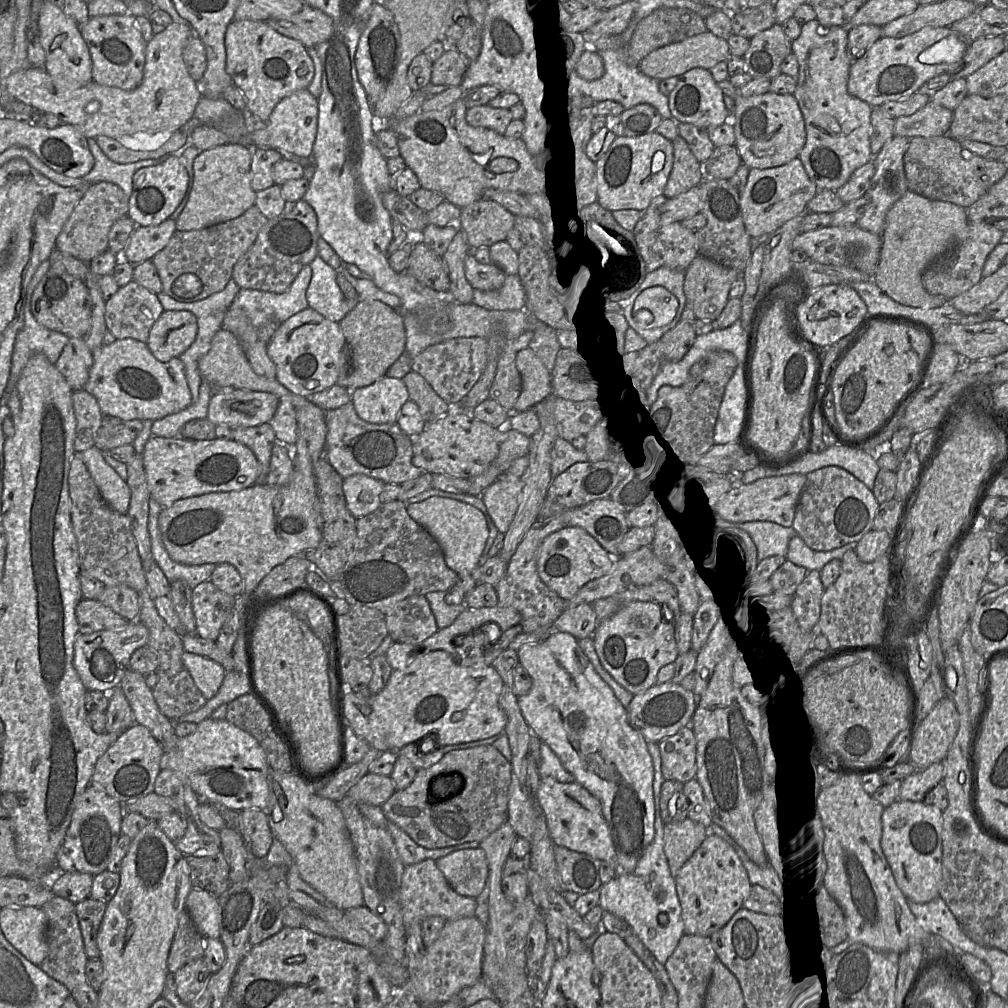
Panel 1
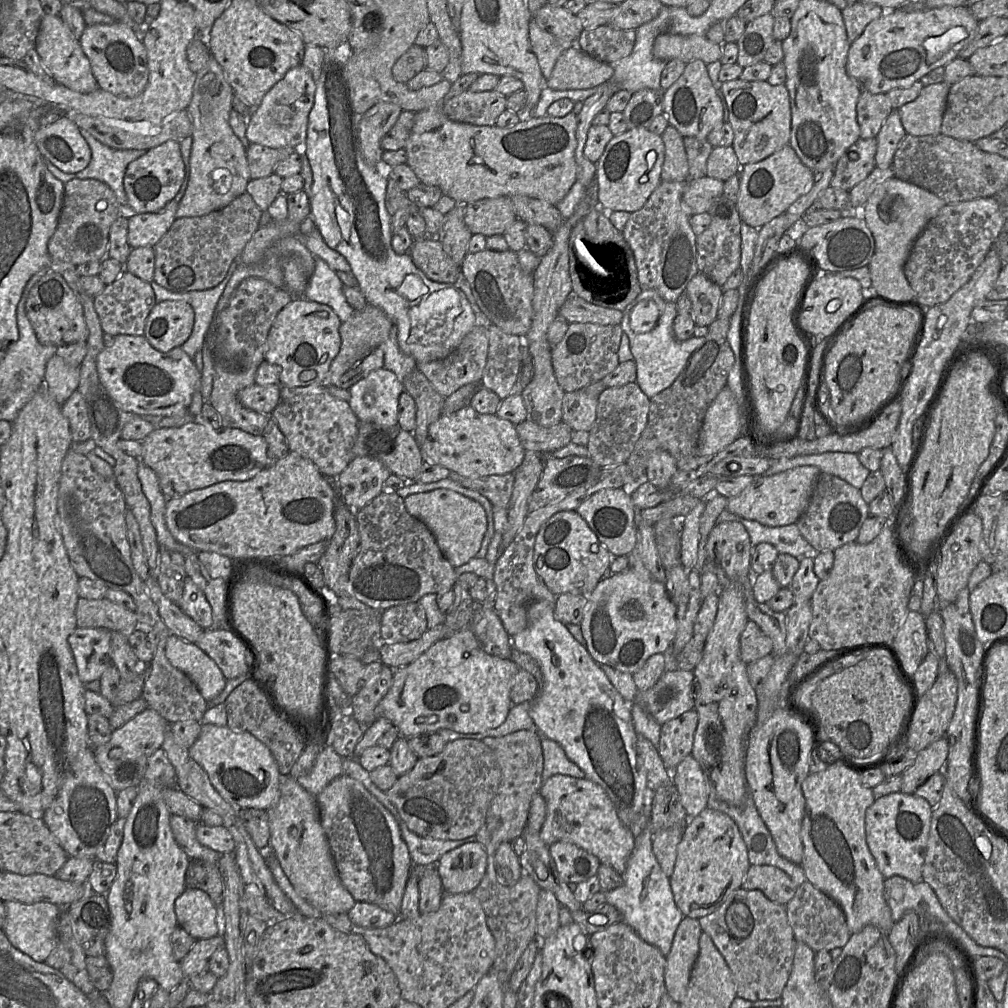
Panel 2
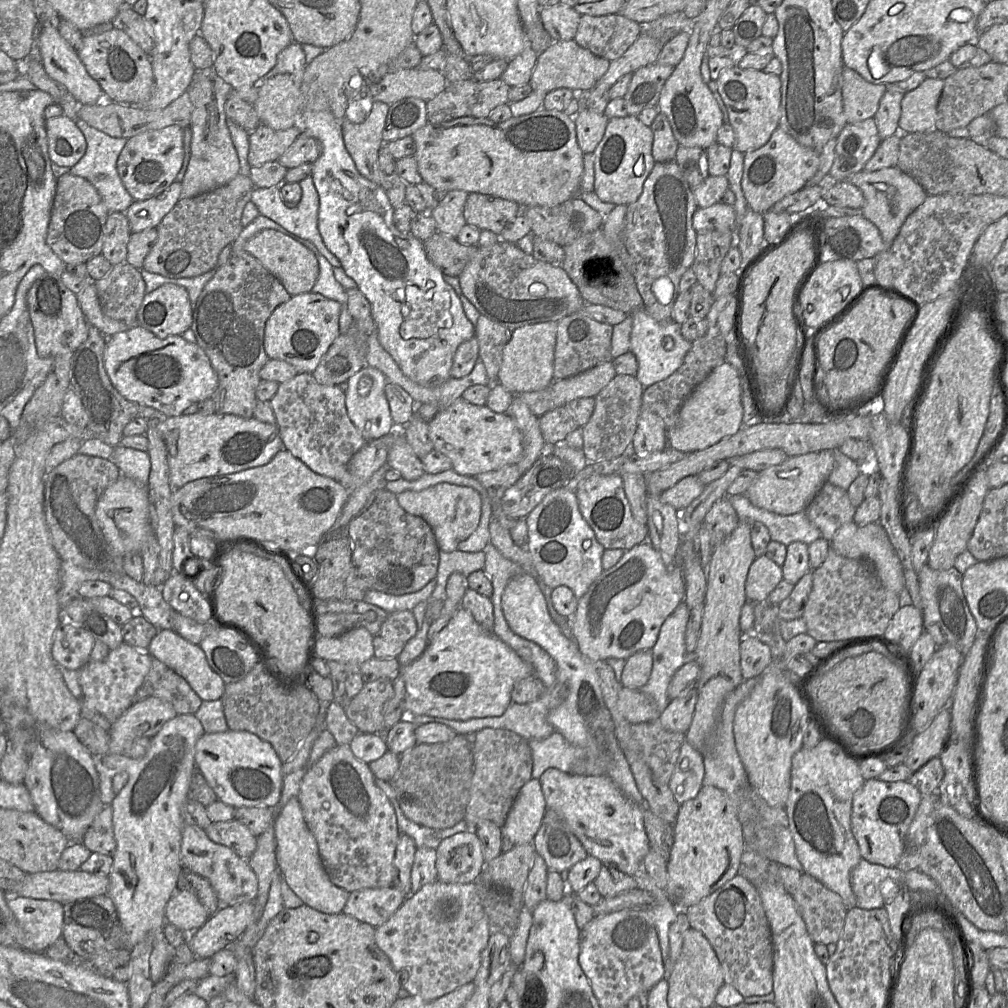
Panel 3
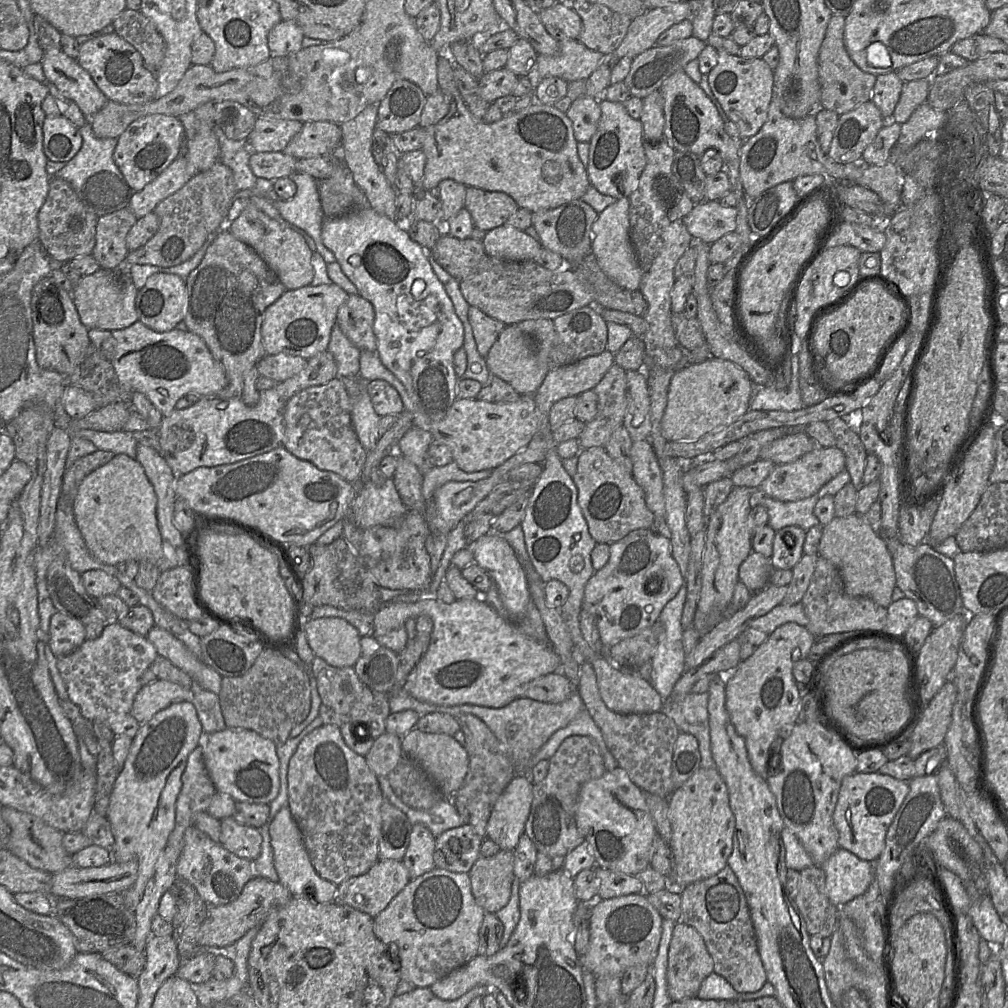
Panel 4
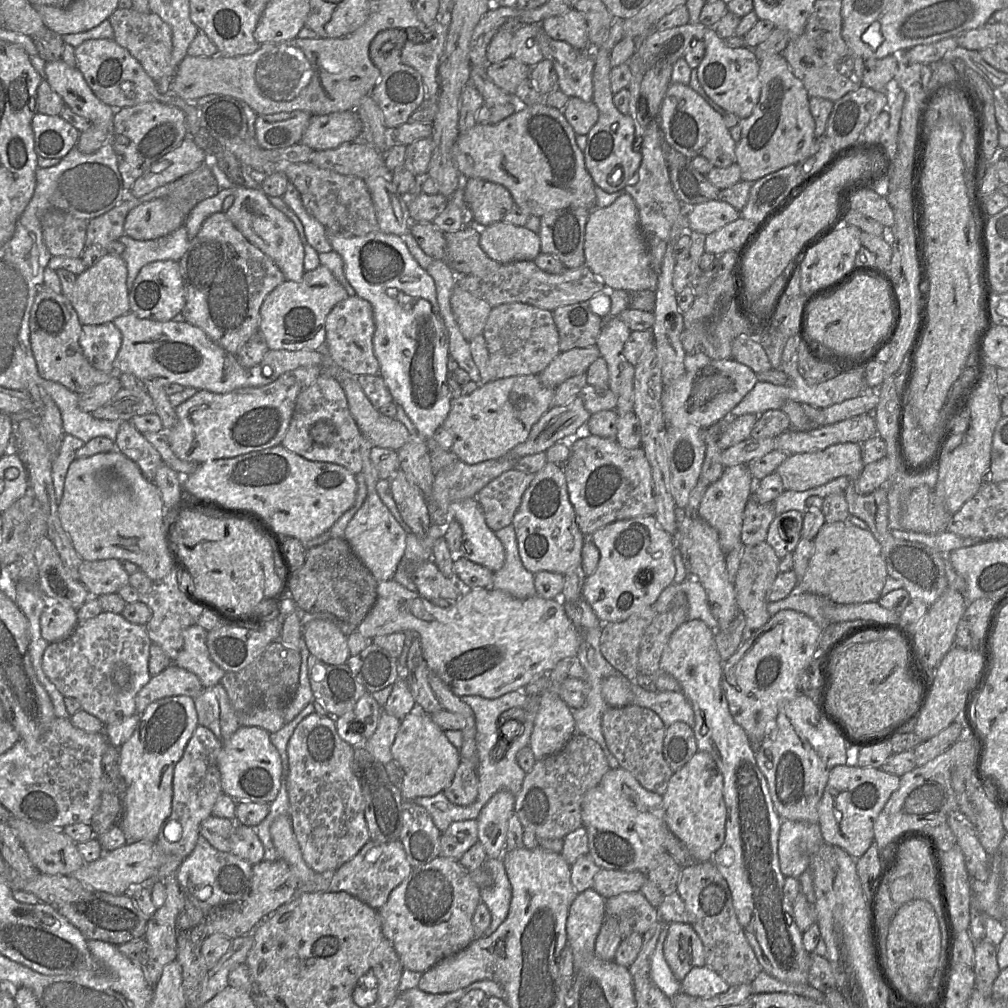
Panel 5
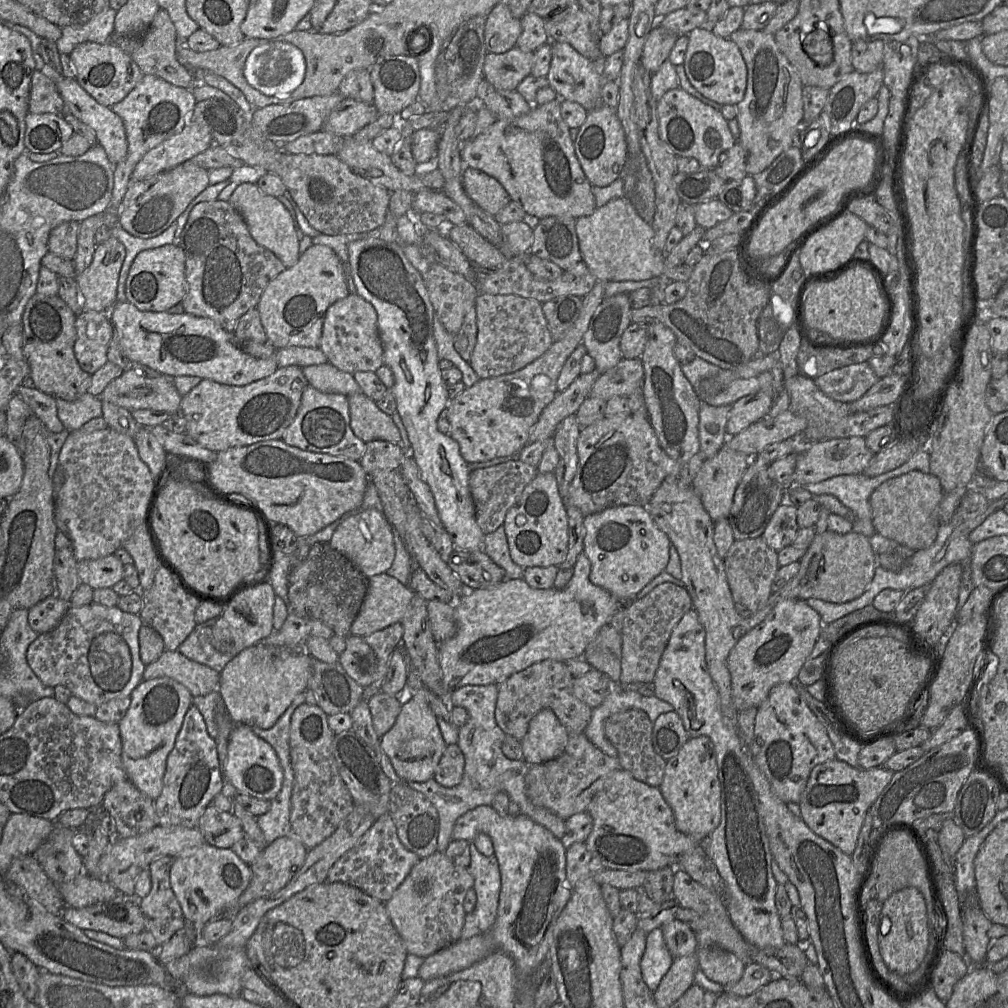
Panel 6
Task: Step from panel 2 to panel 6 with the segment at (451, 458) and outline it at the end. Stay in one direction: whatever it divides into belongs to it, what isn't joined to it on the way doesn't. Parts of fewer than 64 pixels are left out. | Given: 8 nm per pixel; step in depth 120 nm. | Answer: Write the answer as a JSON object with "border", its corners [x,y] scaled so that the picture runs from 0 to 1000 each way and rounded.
{"border":[[[592,279],[588,287],[577,296],[577,308],[567,325],[558,336],[550,338],[538,353],[512,369],[475,376],[446,396],[443,402],[445,431],[454,439],[456,450],[463,460],[512,452],[524,439],[528,424],[554,390],[553,376],[559,362],[576,341],[584,319],[599,296],[599,283],[599,280]]]}

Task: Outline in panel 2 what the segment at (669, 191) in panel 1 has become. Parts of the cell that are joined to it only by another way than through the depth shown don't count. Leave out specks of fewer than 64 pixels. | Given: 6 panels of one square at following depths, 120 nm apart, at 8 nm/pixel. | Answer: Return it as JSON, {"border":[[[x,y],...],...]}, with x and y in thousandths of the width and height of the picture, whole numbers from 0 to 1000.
{"border":[[[664,124],[656,134],[660,144],[660,159],[656,171],[659,181],[682,181],[684,163],[677,134]]]}

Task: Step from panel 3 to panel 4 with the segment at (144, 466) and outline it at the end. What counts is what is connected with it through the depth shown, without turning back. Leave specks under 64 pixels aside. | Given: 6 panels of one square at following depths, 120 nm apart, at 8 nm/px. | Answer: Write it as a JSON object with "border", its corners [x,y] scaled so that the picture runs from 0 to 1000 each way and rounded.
{"border":[[[81,426],[71,429],[70,434],[81,434],[90,438],[98,446],[110,447],[115,450],[125,450],[134,455],[136,438],[131,434],[132,429],[117,427],[113,429],[100,429]]]}

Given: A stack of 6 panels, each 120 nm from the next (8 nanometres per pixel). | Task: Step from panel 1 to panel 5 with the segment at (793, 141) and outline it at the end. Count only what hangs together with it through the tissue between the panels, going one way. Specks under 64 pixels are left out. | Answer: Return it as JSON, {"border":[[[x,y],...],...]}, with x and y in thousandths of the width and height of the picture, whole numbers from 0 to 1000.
{"border":[[[708,28],[700,29],[697,42],[699,56],[690,68],[695,85],[712,105],[731,114],[734,119],[742,117],[753,101],[755,93],[754,64],[749,51],[741,47],[723,47]]]}

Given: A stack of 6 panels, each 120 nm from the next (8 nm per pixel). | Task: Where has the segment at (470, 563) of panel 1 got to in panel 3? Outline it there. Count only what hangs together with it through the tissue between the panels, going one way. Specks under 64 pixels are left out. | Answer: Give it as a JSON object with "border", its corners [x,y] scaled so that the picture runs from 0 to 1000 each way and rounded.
{"border":[[[436,479],[419,487],[401,487],[393,491],[396,501],[406,510],[420,514],[429,524],[438,547],[449,548],[474,523],[478,496],[467,483]]]}

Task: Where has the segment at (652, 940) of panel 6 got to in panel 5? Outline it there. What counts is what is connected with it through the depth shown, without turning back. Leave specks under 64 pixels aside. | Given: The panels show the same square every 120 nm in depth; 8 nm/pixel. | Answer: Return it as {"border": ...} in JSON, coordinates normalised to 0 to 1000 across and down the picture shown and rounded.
{"border":[[[662,920],[654,927],[647,952],[644,969],[646,973],[665,991],[676,982],[676,975],[669,969],[659,950],[659,935],[662,930]]]}

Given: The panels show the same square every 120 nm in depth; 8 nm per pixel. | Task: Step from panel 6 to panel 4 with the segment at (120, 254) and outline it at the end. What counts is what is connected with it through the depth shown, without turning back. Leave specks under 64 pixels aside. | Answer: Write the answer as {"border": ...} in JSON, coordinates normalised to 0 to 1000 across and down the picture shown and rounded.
{"border":[[[99,265],[92,272],[81,274],[70,290],[80,319],[87,325],[103,327],[123,326],[138,318],[134,306],[137,287],[130,279],[129,272],[118,267]]]}

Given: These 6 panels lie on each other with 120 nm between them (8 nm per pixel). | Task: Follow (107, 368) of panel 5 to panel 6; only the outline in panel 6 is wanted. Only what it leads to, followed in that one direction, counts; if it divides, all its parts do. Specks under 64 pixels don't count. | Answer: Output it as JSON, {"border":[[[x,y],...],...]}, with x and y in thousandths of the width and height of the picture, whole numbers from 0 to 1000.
{"border":[[[82,306],[75,313],[74,324],[74,354],[84,369],[92,371],[108,358],[106,349],[113,332],[113,323],[108,311]]]}

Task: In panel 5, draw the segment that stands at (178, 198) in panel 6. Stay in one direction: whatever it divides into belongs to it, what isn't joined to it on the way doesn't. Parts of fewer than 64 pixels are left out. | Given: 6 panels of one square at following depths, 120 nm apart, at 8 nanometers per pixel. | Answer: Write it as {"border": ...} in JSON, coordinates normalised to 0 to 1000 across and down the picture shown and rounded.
{"border":[[[153,196],[139,200],[126,212],[122,228],[123,232],[134,238],[152,238],[164,234],[180,225],[184,216],[175,207],[170,206],[163,197]]]}

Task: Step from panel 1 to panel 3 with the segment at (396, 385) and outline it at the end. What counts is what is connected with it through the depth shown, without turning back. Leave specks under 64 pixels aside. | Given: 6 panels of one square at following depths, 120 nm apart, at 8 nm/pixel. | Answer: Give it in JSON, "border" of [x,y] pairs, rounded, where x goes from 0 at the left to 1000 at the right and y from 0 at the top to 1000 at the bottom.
{"border":[[[364,362],[344,377],[342,392],[345,413],[363,438],[375,436],[392,425],[382,392],[384,380],[377,367]]]}

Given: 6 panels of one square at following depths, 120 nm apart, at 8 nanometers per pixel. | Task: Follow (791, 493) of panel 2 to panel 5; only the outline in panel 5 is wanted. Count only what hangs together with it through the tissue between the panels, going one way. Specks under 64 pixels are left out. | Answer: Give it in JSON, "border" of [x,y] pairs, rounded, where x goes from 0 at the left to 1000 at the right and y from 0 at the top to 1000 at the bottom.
{"border":[[[833,439],[811,448],[783,451],[769,467],[776,475],[779,486],[799,487],[821,479],[834,472],[850,475],[858,464],[855,455],[856,439]]]}

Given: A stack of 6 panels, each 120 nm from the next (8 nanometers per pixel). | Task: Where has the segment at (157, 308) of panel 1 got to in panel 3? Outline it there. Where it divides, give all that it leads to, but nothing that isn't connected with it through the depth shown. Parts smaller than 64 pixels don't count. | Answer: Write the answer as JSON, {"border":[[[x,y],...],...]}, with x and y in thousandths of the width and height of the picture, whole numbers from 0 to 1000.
{"border":[[[123,260],[111,264],[103,276],[94,280],[105,313],[125,321],[136,319],[137,307],[146,291],[139,269]]]}

